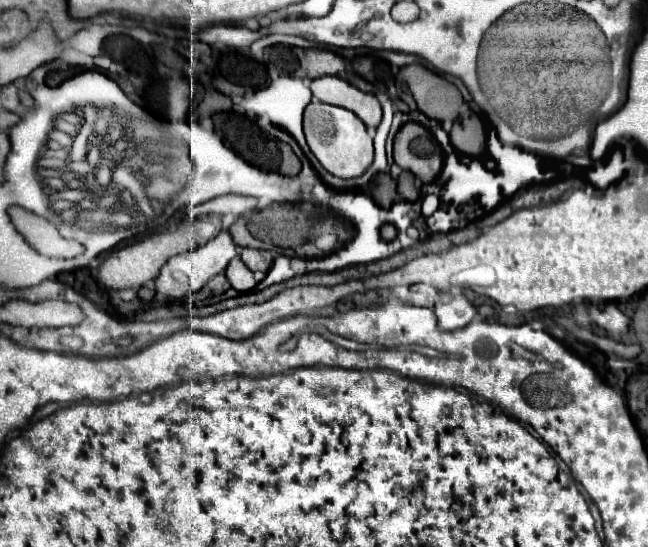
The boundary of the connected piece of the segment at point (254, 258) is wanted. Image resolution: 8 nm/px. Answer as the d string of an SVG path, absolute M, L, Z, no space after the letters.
M244 248L242 252L240 252L240 258L244 260L244 264L252 270L252 272L268 272L268 268L270 268L270 262L262 256L262 252L260 250L254 250L254 248Z

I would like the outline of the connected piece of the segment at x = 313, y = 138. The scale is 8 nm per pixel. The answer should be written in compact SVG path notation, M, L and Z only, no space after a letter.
M312 98L312 102L304 110L304 136L312 154L334 176L356 178L360 176L360 172L364 172L364 168L368 168L368 164L372 164L374 146L364 122L354 112L348 112L340 106L324 104Z

